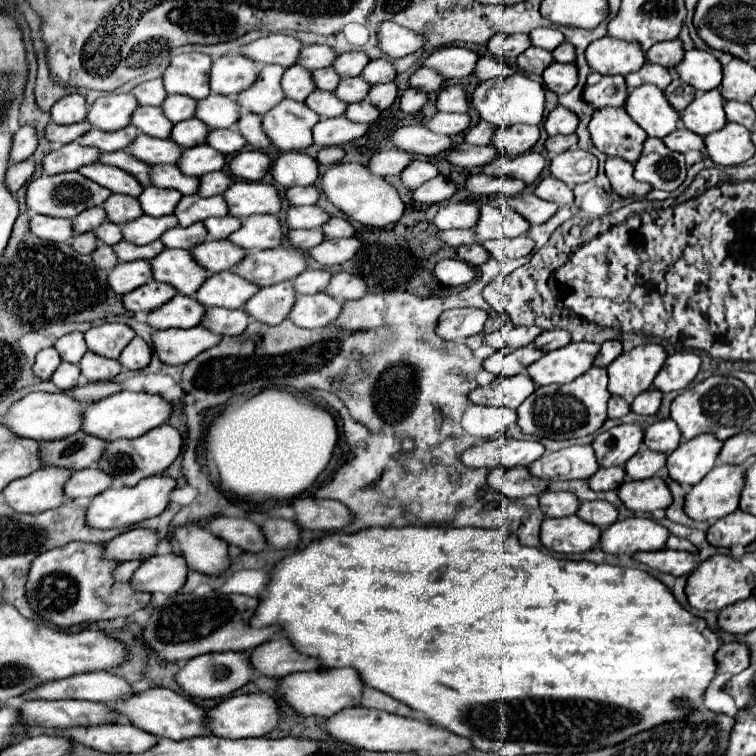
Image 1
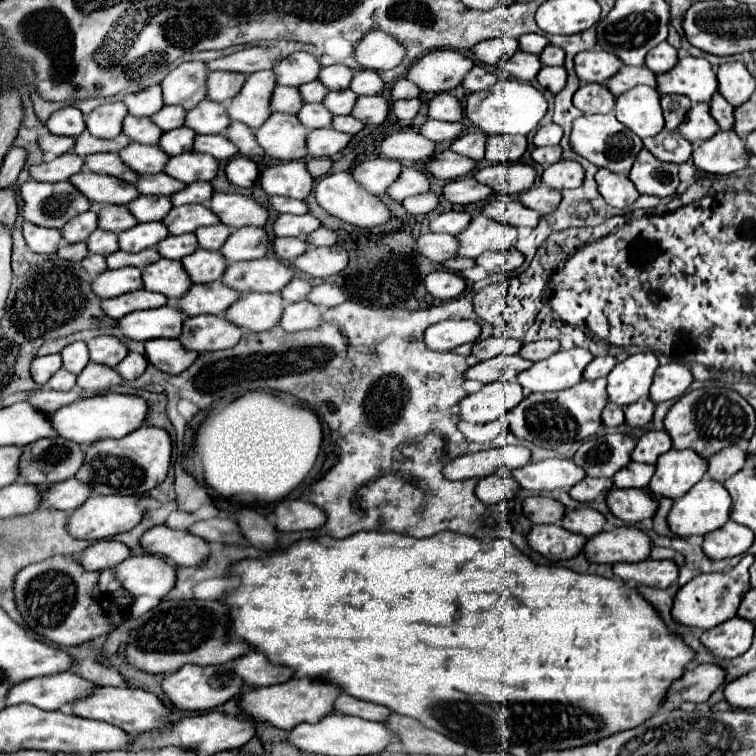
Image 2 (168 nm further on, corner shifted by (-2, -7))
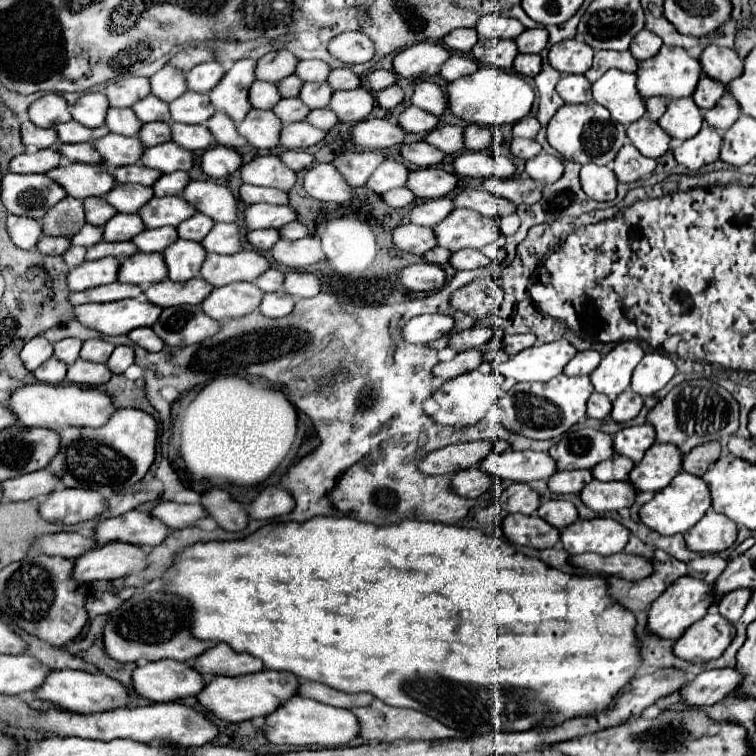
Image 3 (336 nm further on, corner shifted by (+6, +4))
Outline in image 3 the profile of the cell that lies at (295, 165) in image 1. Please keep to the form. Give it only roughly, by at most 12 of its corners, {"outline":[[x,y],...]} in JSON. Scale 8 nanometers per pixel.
{"outline":[[276,154],[240,168],[244,184],[288,192],[296,174]]}

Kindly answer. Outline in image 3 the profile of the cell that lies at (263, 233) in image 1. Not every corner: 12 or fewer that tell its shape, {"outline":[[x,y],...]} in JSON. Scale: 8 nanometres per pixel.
{"outline":[[218,222],[200,242],[206,252],[240,250],[236,224]]}

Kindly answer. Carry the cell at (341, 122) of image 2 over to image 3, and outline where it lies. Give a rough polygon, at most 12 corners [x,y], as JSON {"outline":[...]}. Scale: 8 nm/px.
{"outline":[[328,108],[310,110],[304,118],[320,130],[330,130],[338,118]]}

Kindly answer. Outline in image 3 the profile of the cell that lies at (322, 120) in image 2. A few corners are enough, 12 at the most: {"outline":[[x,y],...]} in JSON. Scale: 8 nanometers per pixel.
{"outline":[[296,98],[280,100],[272,110],[284,124],[304,120],[310,110]]}

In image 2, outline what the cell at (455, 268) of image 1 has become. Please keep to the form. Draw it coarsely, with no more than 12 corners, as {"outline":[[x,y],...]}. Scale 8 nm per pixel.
{"outline":[[434,271],[424,283],[438,299],[454,299],[466,281],[452,271]]}

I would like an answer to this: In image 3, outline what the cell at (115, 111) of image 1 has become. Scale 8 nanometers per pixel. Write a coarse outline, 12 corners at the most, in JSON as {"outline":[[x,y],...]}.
{"outline":[[84,94],[72,118],[88,128],[102,126],[108,110],[106,94]]}

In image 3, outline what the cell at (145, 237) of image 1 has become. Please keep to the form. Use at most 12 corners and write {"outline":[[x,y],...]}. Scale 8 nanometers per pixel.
{"outline":[[116,214],[104,226],[106,242],[132,240],[140,216]]}

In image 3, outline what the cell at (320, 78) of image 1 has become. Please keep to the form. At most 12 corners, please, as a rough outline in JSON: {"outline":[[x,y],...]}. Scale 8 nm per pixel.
{"outline":[[294,74],[278,82],[282,98],[296,98],[302,82]]}

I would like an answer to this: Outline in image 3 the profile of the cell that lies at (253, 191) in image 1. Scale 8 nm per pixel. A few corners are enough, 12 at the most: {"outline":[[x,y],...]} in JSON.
{"outline":[[190,182],[182,198],[214,222],[236,222],[236,198],[216,182]]}

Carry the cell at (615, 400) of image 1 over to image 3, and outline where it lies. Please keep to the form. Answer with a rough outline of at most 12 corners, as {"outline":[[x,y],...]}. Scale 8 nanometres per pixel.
{"outline":[[592,392],[586,402],[586,416],[608,418],[612,402]]}

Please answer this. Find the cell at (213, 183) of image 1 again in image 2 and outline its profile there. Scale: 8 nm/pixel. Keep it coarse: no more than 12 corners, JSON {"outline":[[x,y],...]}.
{"outline":[[190,183],[178,195],[174,205],[208,205],[214,195],[212,183]]}

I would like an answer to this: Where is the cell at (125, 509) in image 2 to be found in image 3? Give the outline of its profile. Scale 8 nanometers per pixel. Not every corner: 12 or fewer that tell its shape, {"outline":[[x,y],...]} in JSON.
{"outline":[[58,488],[40,500],[46,522],[78,524],[106,510],[94,490]]}

